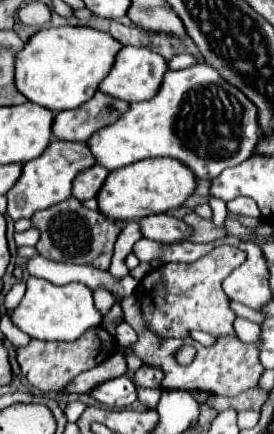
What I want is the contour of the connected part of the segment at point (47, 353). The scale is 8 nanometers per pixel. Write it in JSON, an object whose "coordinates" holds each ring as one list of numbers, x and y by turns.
{"coordinates":[[92,328,78,342,38,342,32,340,26,348,18,348,18,362,22,368,22,374,28,378,28,382,42,390,44,394,50,392,64,392,66,386,82,372,98,366,106,356,110,358,116,352,116,338,110,336,102,328]]}

